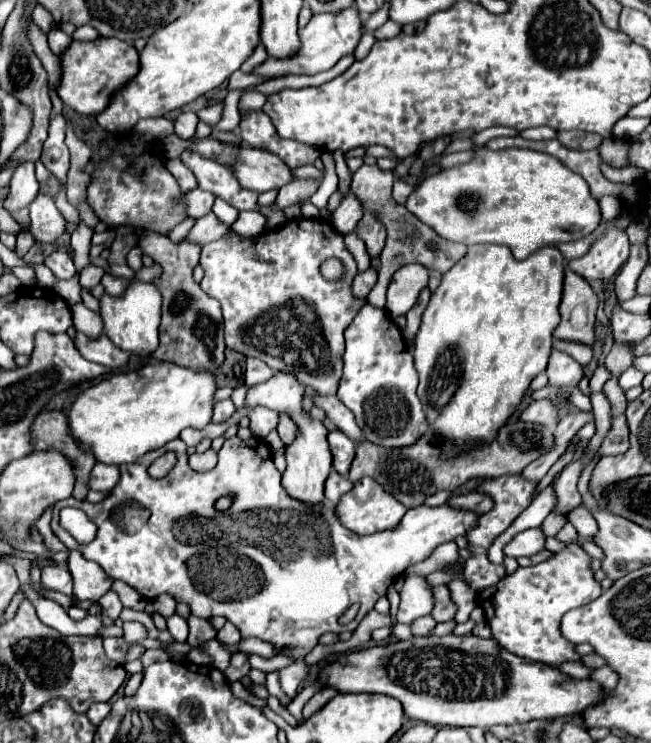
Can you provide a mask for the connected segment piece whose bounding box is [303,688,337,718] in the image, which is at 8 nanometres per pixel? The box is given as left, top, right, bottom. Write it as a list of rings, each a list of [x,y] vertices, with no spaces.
[[[329,688],[329,690],[319,690],[319,692],[305,704],[305,708],[303,708],[303,716],[309,718],[311,714],[315,714],[315,712],[317,712],[321,706],[325,706],[335,694],[337,694],[337,692],[335,692],[333,688]]]

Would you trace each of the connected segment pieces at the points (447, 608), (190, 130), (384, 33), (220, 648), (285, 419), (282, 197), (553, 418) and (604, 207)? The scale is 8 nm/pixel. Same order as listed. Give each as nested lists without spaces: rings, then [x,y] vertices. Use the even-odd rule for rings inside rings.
[[[447,586],[433,588],[433,610],[431,616],[435,622],[447,622],[455,616],[455,604],[449,600]]]
[[[181,112],[175,120],[175,134],[179,138],[191,138],[195,134],[197,122],[199,122],[199,118],[195,112]]]
[[[388,20],[383,26],[378,28],[374,32],[374,36],[375,36],[376,40],[391,39],[391,38],[397,36],[398,34],[400,34],[401,31],[402,31],[401,25],[399,25],[391,20]]]
[[[209,640],[209,642],[203,642],[203,644],[197,646],[197,648],[203,650],[205,654],[209,654],[209,656],[213,658],[213,666],[215,666],[217,670],[221,670],[221,672],[227,670],[231,654],[229,654],[229,648],[227,648],[225,644],[221,644],[221,642],[217,642],[217,640]]]
[[[281,414],[279,416],[279,422],[277,422],[277,434],[279,434],[279,438],[283,440],[283,444],[291,444],[291,440],[295,438],[295,432],[297,432],[297,426],[291,422],[291,418],[289,416],[285,416],[285,414]]]
[[[293,178],[293,182],[285,184],[281,190],[279,190],[279,196],[277,196],[277,204],[281,208],[287,208],[287,206],[293,206],[293,204],[301,204],[303,200],[309,200],[317,188],[319,188],[321,180],[317,178]]]
[[[547,398],[537,400],[533,404],[529,404],[521,414],[519,420],[523,422],[533,422],[533,424],[543,424],[543,426],[553,426],[559,418],[557,418],[557,406],[553,402],[549,402]]]
[[[605,196],[599,200],[599,208],[601,208],[601,220],[607,222],[607,220],[613,220],[619,216],[619,202],[611,196]]]

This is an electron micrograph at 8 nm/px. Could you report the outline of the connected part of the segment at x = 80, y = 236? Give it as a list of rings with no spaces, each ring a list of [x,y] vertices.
[[[79,224],[75,234],[71,236],[71,246],[75,252],[75,266],[81,270],[89,264],[89,248],[91,248],[91,236],[93,230],[87,228],[85,224]]]

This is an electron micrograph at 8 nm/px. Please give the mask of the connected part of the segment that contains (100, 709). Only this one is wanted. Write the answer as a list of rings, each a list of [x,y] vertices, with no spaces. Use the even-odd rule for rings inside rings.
[[[105,702],[105,704],[93,704],[89,710],[87,710],[87,718],[93,722],[93,726],[99,726],[99,722],[109,714],[111,706]]]

